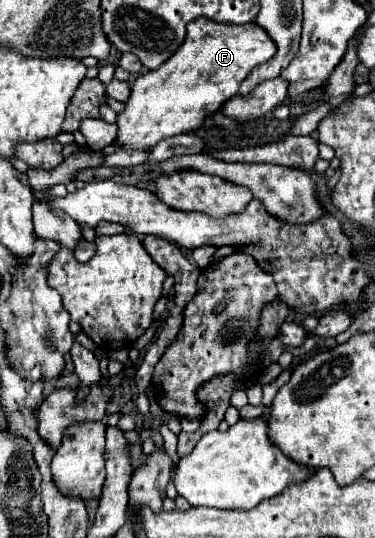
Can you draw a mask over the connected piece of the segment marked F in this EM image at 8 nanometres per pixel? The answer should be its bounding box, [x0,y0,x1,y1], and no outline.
[112,18,276,150]

